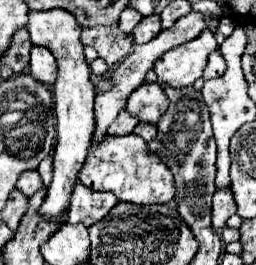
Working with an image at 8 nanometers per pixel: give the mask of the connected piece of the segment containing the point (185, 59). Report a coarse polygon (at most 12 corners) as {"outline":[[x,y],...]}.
{"outline":[[211,30],[165,52],[159,84],[191,86],[219,46]]}

